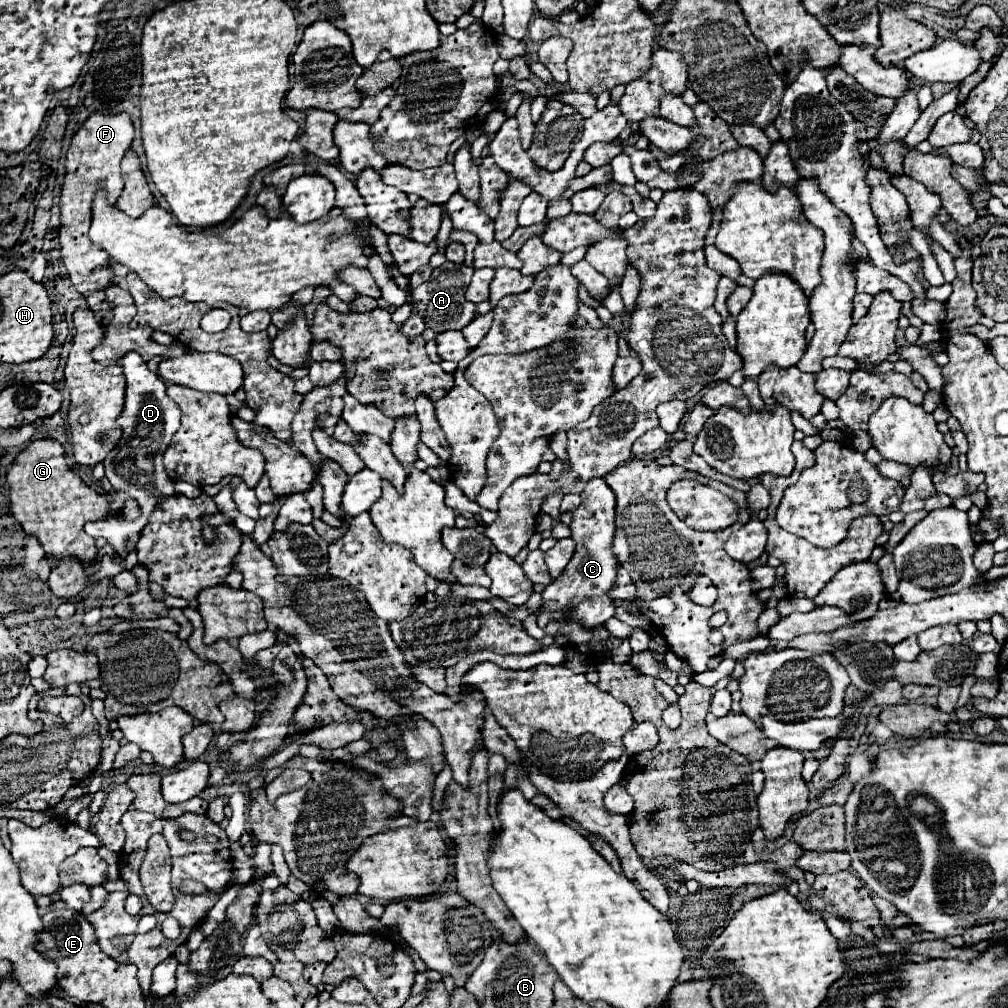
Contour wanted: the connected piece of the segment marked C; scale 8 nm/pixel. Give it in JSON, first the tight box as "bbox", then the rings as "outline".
{"bbox":[542,480,618,610],"outline":[[[590,480],[584,488],[582,504],[576,508],[572,514],[572,540],[576,542],[576,552],[564,572],[552,580],[552,584],[546,586],[542,592],[542,610],[566,610],[578,606],[582,600],[590,600],[602,594],[608,594],[608,590],[614,588],[616,584],[616,572],[618,572],[618,560],[612,552],[612,540],[616,532],[616,496],[612,488],[602,480]]]}

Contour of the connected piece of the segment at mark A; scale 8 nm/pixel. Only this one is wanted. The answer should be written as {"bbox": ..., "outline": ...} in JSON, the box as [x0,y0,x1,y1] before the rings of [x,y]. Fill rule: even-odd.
{"bbox":[410,262,476,332],"outline":[[[444,262],[442,266],[432,270],[432,276],[430,276],[428,282],[424,282],[422,286],[410,290],[412,306],[424,318],[426,328],[432,328],[434,332],[460,330],[460,328],[464,328],[464,324],[468,324],[468,320],[474,320],[476,304],[472,304],[472,302],[468,302],[464,298],[464,292],[466,292],[466,288],[470,284],[472,272],[474,270],[470,266],[466,266],[466,264]]]}

